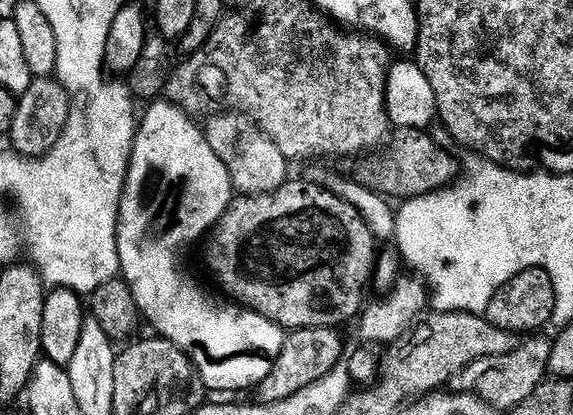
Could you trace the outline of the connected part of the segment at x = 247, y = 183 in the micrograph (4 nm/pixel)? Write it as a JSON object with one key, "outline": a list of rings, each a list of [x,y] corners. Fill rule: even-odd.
{"outline":[[[220,111],[210,118],[205,125],[205,140],[209,147],[221,159],[221,163],[229,171],[234,192],[239,195],[258,195],[260,193],[276,193],[289,180],[287,165],[289,159],[269,139],[248,114],[238,111]]]}

